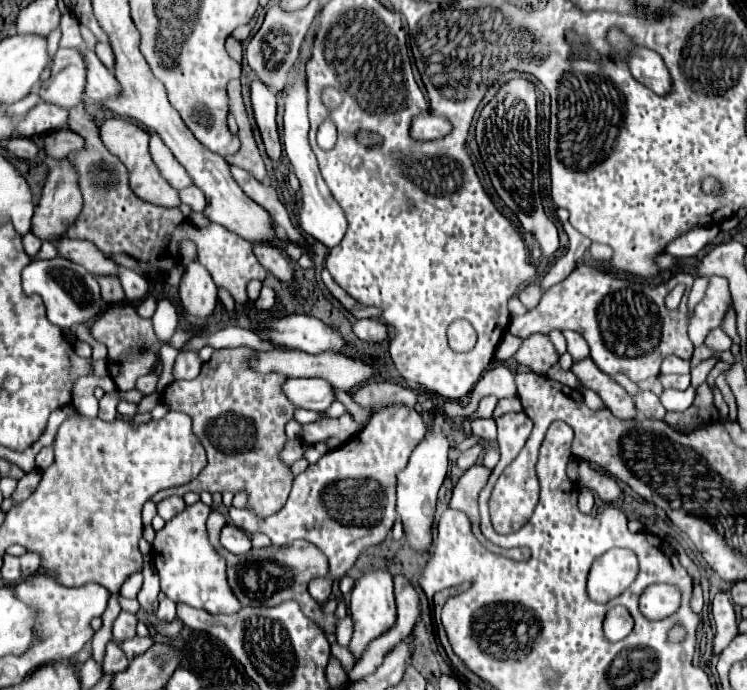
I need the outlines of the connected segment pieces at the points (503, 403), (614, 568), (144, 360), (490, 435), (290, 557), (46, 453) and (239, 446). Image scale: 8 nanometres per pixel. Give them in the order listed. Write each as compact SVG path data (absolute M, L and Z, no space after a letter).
M503 398L503 400L499 400L499 404L495 408L495 418L503 416L503 414L509 414L509 412L521 412L519 398Z
M613 548L599 556L589 572L587 594L595 602L609 602L619 596L637 576L637 558L627 548Z
M121 302L121 304L109 306L105 310L105 314L101 314L91 324L89 332L97 342L107 346L107 350L109 350L107 370L109 370L109 376L113 378L117 390L121 390L121 392L133 390L137 378L151 374L159 362L159 352L161 352L163 342L157 338L151 320L145 320L137 314L137 304Z
M475 420L473 422L473 432L481 436L487 442L493 442L497 438L497 426L495 420Z
M211 512L209 518L207 518L207 534L209 534L211 546L227 560L229 586L243 606L265 606L265 604L275 606L275 604L285 602L285 600L297 600L301 604L301 610L313 622L317 622L325 632L335 632L337 630L337 622L339 622L337 616L323 612L323 606L317 604L307 592L309 580L313 580L315 576L325 576L327 574L327 558L325 558L323 552L319 552L315 546L311 546L311 542L297 540L297 542L293 542L289 546L283 546L283 548L269 546L269 548L263 548L263 550L257 550L257 558L235 556L219 544L219 532L221 532L223 524L227 524L225 516L219 514L219 512Z
M47 446L47 448L43 448L43 450L37 454L35 466L37 466L37 470L45 470L45 468L51 466L51 462L53 462L53 446Z
M247 346L215 350L211 360L203 364L195 380L175 380L163 392L163 402L169 410L185 412L193 420L193 432L207 452L207 466L199 478L189 484L161 490L153 496L161 502L167 496L183 496L187 492L247 492L247 508L259 518L267 518L281 510L285 504L293 472L291 466L281 462L279 454L287 442L285 424L293 420L295 406L283 394L283 374L259 374L251 366L255 352Z

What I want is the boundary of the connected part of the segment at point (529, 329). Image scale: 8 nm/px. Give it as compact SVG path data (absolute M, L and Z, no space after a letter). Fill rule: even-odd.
M589 266L589 268L575 268L573 274L551 286L537 308L533 308L531 312L523 314L523 316L515 316L511 318L513 320L513 328L509 324L509 332L513 336L519 336L519 338L527 338L535 332L539 334L547 334L551 330L575 330L579 334L583 334L583 338L587 340L589 348L591 348L591 358L593 362L609 376L617 374L617 372L623 372L629 376L629 380L633 382L639 382L643 378L649 378L649 376L657 376L659 374L659 366L661 366L661 360L667 356L667 354L679 354L679 358L683 360L689 360L691 354L693 354L693 344L687 336L687 320L685 320L685 314L687 314L687 296L691 292L691 286L693 286L693 276L689 272L679 272L675 274L669 282L663 282L659 286L649 286L649 284L641 284L641 282L633 282L633 280L623 280L623 278L617 278L609 272L603 272L595 266ZM677 284L685 284L687 290L685 290L685 296L679 304L679 308L675 312L667 312L663 300L665 296L677 286Z

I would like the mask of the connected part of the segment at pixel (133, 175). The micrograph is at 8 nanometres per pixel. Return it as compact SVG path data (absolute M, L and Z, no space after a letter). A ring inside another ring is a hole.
M109 118L103 122L103 126L99 128L99 134L101 134L101 140L103 144L107 146L107 150L111 154L115 154L125 166L127 166L127 172L129 172L129 184L131 184L131 190L137 194L137 198L145 200L145 202L153 202L153 204L159 204L159 206L167 206L167 208L173 208L173 206L179 206L181 200L177 196L177 190L173 190L161 176L159 176L159 170L155 168L151 156L149 156L149 138L147 138L147 132L143 128L139 128L137 124L129 122L129 120L121 120L121 118Z

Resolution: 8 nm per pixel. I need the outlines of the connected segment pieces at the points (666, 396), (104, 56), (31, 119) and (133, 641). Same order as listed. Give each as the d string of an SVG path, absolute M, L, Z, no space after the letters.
M667 388L661 394L661 404L669 412L683 412L693 404L693 400L695 400L695 390L693 388L687 388L687 390Z
M99 42L99 44L97 44L97 48L95 48L95 52L97 52L99 60L101 60L109 70L115 70L115 56L113 56L113 50L111 50L111 46L109 46L109 44Z
M39 102L19 122L19 136L31 138L51 130L61 130L63 126L67 126L67 118L69 118L69 110L63 110L61 106L55 106L51 102Z
M135 636L135 638L129 638L127 642L115 642L115 644L125 652L125 656L127 656L129 660L133 660L135 656L143 654L143 650L147 650L147 648L153 644L153 640L151 640L151 638Z

